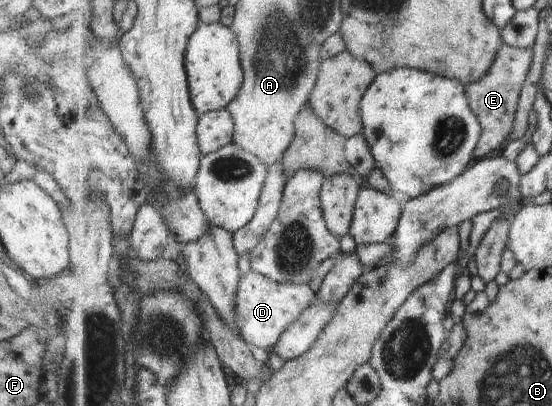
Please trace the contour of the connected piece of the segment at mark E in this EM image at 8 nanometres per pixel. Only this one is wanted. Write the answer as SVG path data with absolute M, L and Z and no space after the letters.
M505 43L496 57L495 66L479 82L466 87L473 111L483 125L484 133L476 151L475 161L499 153L509 143L516 129L516 115L520 107L520 97L525 82L532 71L534 49L524 50Z

